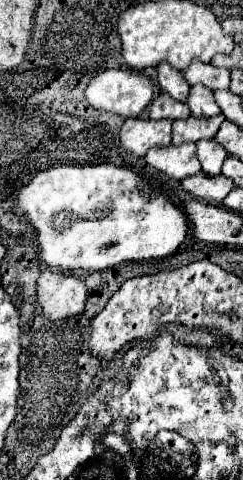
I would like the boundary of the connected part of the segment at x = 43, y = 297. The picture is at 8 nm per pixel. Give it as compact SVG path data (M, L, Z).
M43 270L37 280L39 304L43 306L43 314L49 320L63 320L67 316L75 316L83 312L87 286L83 278L75 274Z

